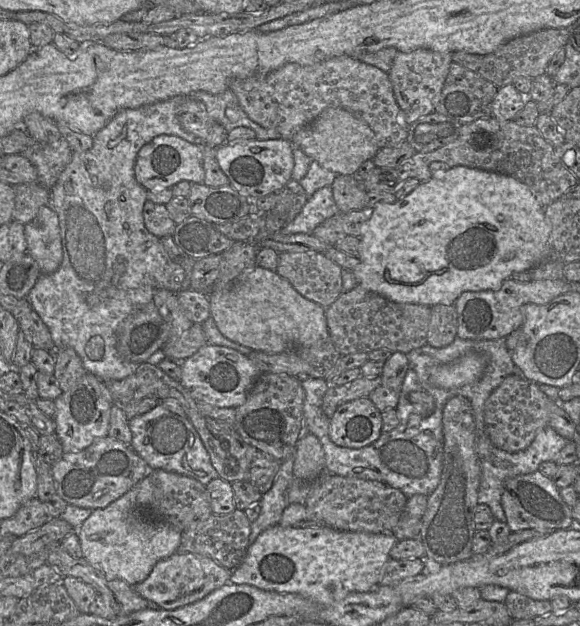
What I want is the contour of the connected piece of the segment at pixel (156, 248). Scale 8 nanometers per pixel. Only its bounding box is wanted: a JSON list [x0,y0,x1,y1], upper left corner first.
[27,88,282,381]

